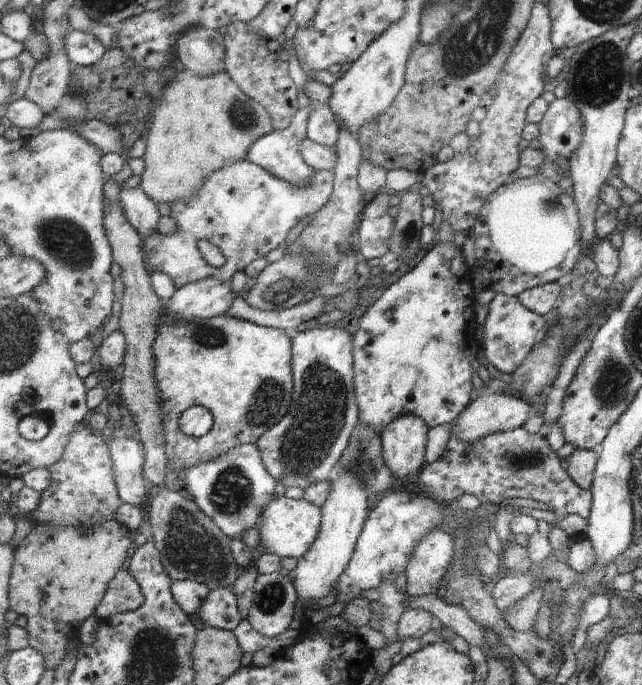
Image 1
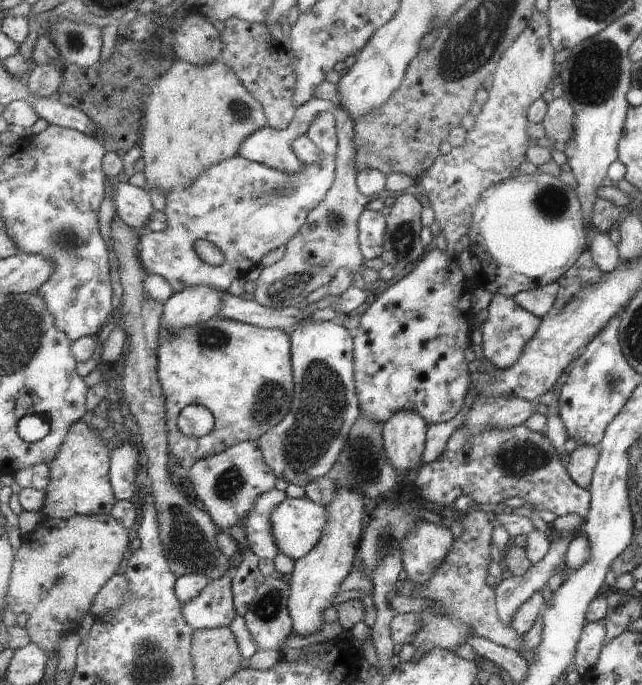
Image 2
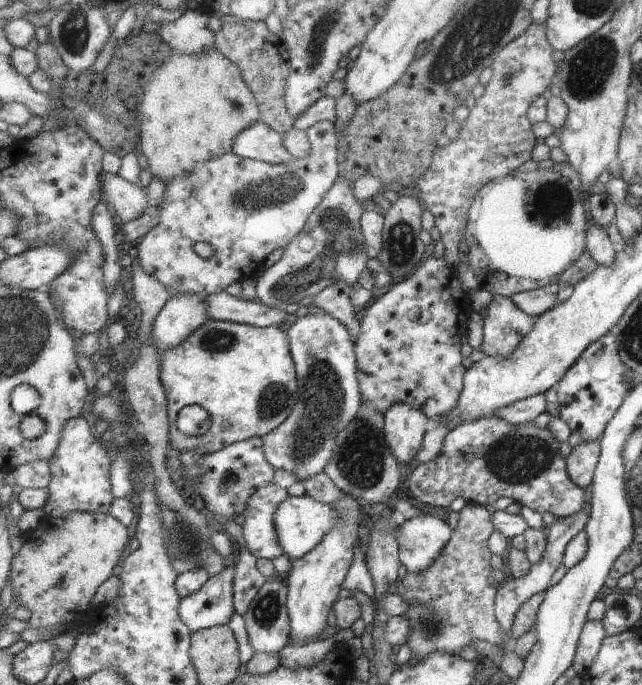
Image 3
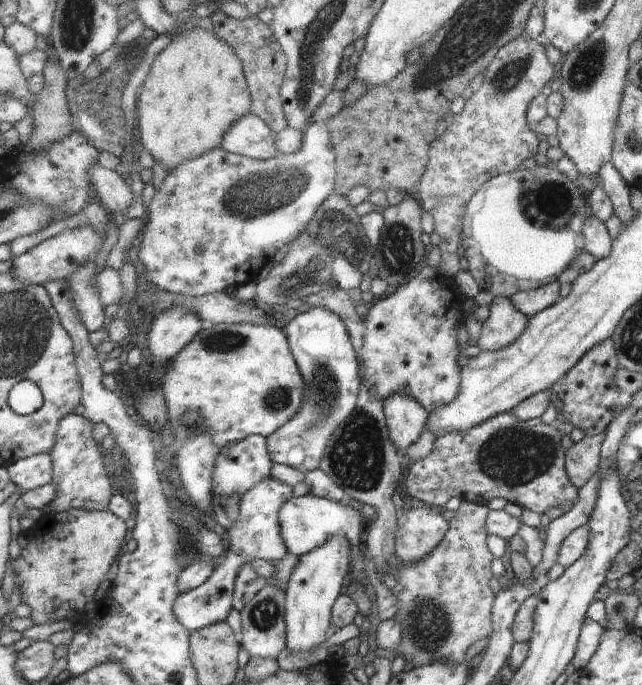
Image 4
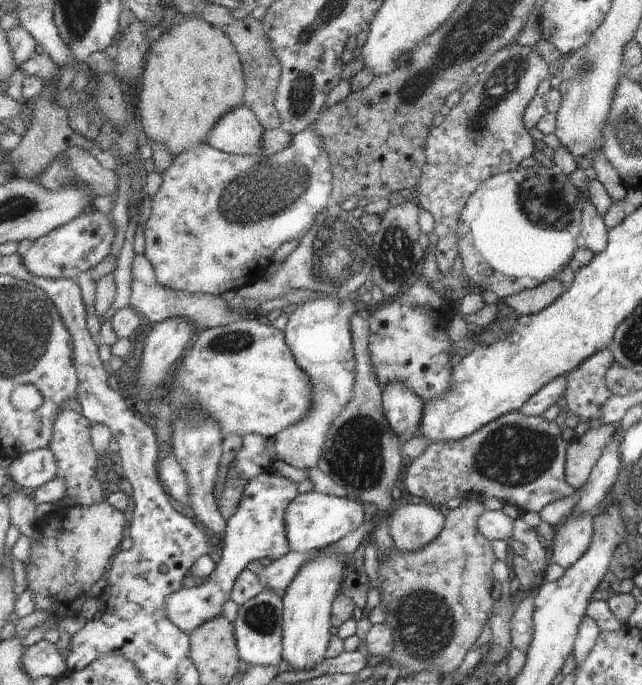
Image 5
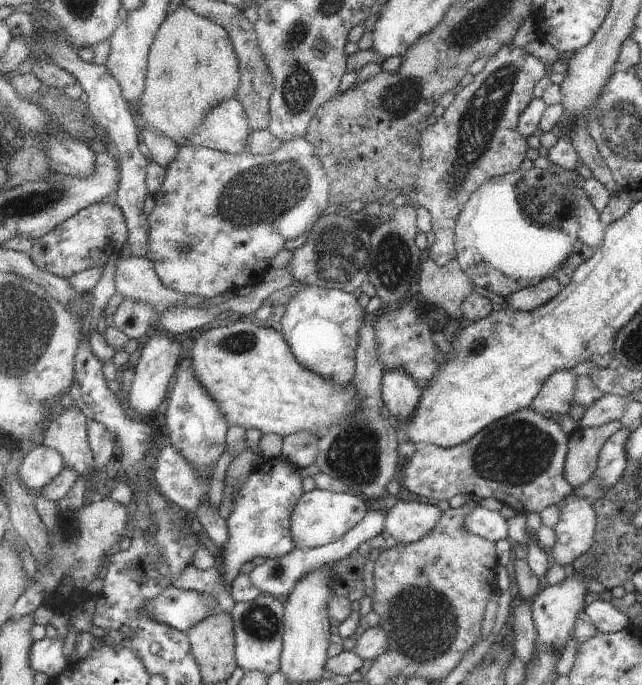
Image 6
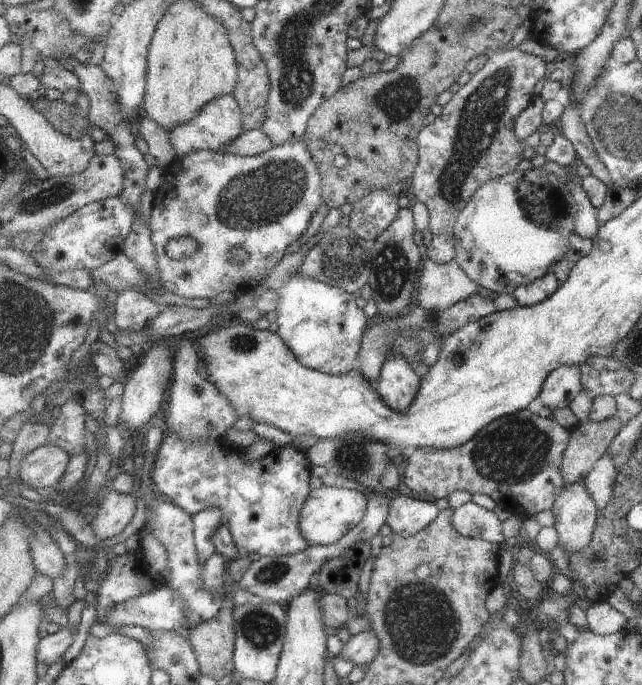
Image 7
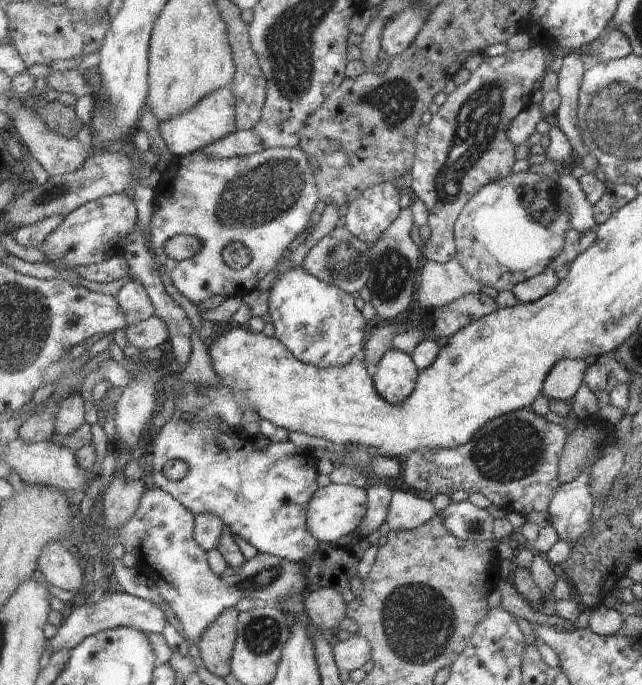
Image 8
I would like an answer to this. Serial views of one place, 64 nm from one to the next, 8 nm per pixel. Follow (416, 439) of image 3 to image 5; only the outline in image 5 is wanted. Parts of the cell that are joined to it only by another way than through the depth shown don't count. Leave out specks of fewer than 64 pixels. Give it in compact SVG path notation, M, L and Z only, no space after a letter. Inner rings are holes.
M389 382L383 393L384 411L391 428L399 434L402 442L419 435L423 424L423 398L419 398L405 382Z

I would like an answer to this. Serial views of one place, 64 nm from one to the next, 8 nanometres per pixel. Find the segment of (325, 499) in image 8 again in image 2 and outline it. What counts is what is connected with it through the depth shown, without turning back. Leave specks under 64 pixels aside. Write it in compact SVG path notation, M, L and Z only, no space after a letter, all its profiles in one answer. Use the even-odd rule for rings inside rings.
M307 496L299 499L287 498L274 511L271 521L279 551L295 562L303 559L319 545L325 534L326 524L329 523L328 509L325 505L311 501Z

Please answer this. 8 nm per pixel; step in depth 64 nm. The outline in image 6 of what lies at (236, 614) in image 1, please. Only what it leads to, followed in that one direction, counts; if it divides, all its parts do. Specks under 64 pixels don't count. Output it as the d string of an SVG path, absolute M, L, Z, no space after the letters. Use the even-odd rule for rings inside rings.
M289 458L267 459L265 464L248 474L241 490L233 494L233 514L228 518L229 542L223 548L223 571L220 574L227 593L232 591L233 581L241 575L243 566L253 558L281 558L297 549L291 534L291 516L301 496L306 494L303 476L297 469ZM173 586L163 590L159 598L147 602L147 614L155 622L185 632L218 611L219 604L208 593Z

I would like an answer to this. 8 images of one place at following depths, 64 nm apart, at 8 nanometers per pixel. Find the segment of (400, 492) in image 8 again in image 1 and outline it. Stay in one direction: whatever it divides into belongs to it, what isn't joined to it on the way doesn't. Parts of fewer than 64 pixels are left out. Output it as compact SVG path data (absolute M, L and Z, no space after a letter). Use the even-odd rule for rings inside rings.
M429 530L419 542L407 564L407 595L437 594L439 582L455 558L453 535L443 530Z

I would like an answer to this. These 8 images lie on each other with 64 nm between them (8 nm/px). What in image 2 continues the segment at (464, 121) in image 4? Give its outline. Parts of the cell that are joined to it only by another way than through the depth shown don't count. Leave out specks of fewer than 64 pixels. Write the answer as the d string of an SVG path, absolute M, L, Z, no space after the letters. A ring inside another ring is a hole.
M535 10L522 35L503 52L498 64L494 67L486 89L487 100L478 106L479 114L473 115L472 127L465 132L463 144L458 148L451 148L448 154L440 155L433 167L419 179L417 189L428 197L430 208L433 209L436 221L447 241L446 252L455 258L460 251L459 239L469 233L472 211L479 194L491 184L514 177L517 168L526 162L525 152L532 142L526 132L529 124L526 120L526 111L531 102L538 100L548 88L549 82L556 77L554 53L548 40L546 16Z

